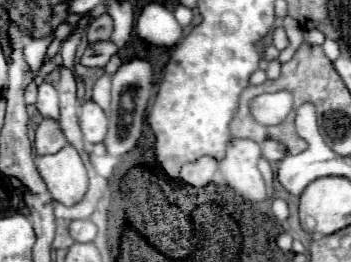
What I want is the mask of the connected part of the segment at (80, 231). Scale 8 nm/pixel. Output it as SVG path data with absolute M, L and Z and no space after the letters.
M77 219L77 221L71 221L69 233L77 243L91 243L97 235L97 227L89 219Z

